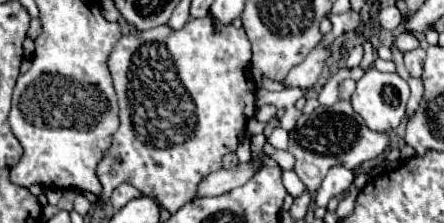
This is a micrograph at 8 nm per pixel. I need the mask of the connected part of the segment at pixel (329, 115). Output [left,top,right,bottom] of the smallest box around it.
[287,100,389,196]

